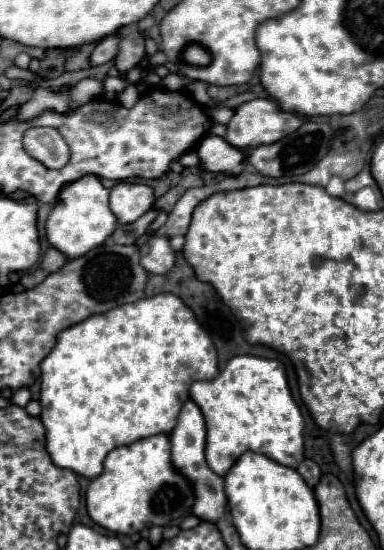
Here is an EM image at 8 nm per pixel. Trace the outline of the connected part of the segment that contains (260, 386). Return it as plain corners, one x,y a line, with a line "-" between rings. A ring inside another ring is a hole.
253,355
233,357
211,381
195,381
189,389
207,425
207,465
225,475
245,451
263,453
269,459
297,467
303,461
303,415
291,397
285,371
279,361

